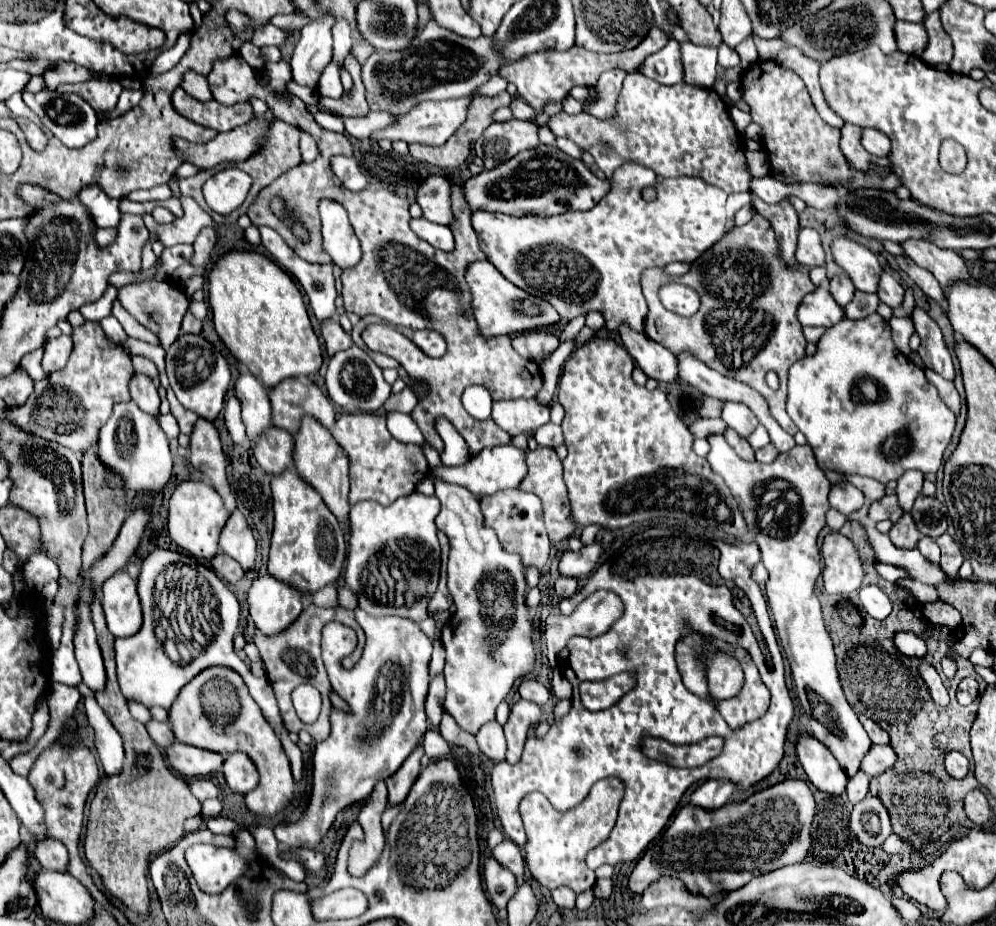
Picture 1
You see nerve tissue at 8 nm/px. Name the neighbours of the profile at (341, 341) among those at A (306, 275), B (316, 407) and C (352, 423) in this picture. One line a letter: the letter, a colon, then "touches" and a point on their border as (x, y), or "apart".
A: touches (328, 318)
B: apart
C: apart

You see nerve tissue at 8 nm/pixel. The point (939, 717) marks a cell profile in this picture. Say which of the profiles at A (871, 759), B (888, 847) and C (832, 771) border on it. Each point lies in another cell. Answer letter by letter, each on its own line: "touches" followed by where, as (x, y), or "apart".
A: touches (889, 767)
B: touches (902, 841)
C: apart

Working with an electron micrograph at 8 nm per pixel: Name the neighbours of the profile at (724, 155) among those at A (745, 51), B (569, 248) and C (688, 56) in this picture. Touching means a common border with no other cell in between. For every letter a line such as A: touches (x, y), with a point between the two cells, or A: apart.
A: apart
B: touches (700, 179)
C: touches (696, 85)

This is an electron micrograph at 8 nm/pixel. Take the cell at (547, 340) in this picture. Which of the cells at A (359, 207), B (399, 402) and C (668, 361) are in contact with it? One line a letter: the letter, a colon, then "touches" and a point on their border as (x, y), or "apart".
A: touches (522, 355)
B: apart
C: apart

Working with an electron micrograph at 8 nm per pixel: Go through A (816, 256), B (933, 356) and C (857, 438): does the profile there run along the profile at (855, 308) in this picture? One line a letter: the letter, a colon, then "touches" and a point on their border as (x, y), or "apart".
A: apart
B: apart
C: touches (861, 317)

